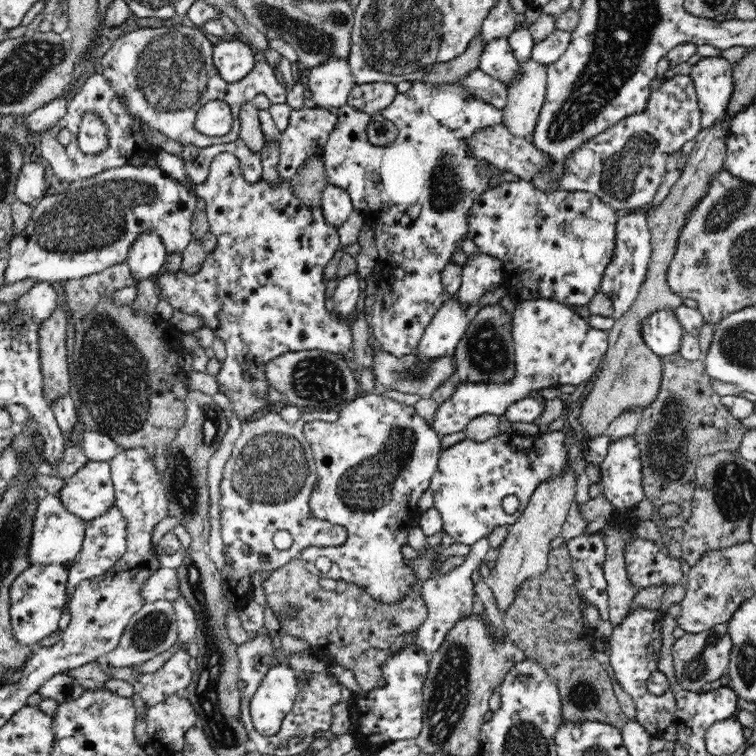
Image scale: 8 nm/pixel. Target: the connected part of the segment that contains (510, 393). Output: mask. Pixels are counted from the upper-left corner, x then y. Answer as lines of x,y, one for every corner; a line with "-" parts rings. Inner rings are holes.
534,299
517,301
512,312
512,336
515,348
515,371
509,381
500,381
486,384
459,384
453,395
448,400
438,405
434,417
429,422
429,428
440,437
454,434
464,430
473,418
480,415
496,415
499,417
515,402
530,396
530,392
544,390
544,388
561,387
570,384
578,386
587,382
598,372
604,355
609,345
609,334
606,330
590,327
587,319
576,315
568,305
552,299

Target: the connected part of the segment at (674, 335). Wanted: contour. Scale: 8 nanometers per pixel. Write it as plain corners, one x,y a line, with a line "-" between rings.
664,309
643,318
639,329
644,344
660,357
678,353
685,333
674,311

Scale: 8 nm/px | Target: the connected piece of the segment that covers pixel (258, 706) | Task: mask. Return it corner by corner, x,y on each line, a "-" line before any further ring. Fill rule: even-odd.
272,665
250,700
255,729
264,736
275,735
282,719
292,710
299,690
298,678
290,665

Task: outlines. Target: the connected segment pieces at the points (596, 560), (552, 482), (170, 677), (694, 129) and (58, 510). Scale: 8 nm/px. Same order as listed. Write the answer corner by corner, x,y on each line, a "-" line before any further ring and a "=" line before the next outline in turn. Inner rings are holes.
599,532
594,536
580,535
577,538
566,543
569,549
569,554
572,558
572,569
574,569
574,580
577,575
579,581
576,583
576,590
580,593
582,602
587,599
592,604
598,607
600,617
604,623
609,621
609,610
608,610
608,595
607,595
607,582
603,575
603,563
606,560
606,547
604,547
604,537
=
565,435
563,440
563,447
567,450
565,467
560,474
556,474
536,486
536,490
530,496
520,518
509,528
508,536
500,548
498,561
495,562
495,568
492,568
490,575
483,577
483,581
491,588
497,604
503,612
508,610
508,605
515,597
515,590
521,583
546,570
549,544
557,535
560,535
568,512
572,508
572,502
575,502
578,482
577,472
574,471
574,457
570,451
572,448
570,442
572,442
570,435
=
176,651
154,674
137,674
134,666
114,668
108,665
107,668
114,678
132,684
134,692
142,696
147,706
152,706
186,690
193,674
188,667
188,658
187,652
=
678,76
663,80
662,85
651,91
646,110
623,118
611,126
606,133
600,134
591,142
584,144
570,154
566,160
566,170
562,174
560,188
569,191
584,191
595,194
602,202
621,213
636,212
644,206
650,206
658,194
666,172
666,158
677,153
686,142
696,139
701,132
701,110
697,105
697,94
691,76
=
48,494
44,498
38,499
38,508
34,514
34,526
31,530
32,538
30,538
30,548
28,548
29,566
41,564
68,564
74,561
82,550
82,542
84,540
84,521
66,511
60,501
58,494
52,496

